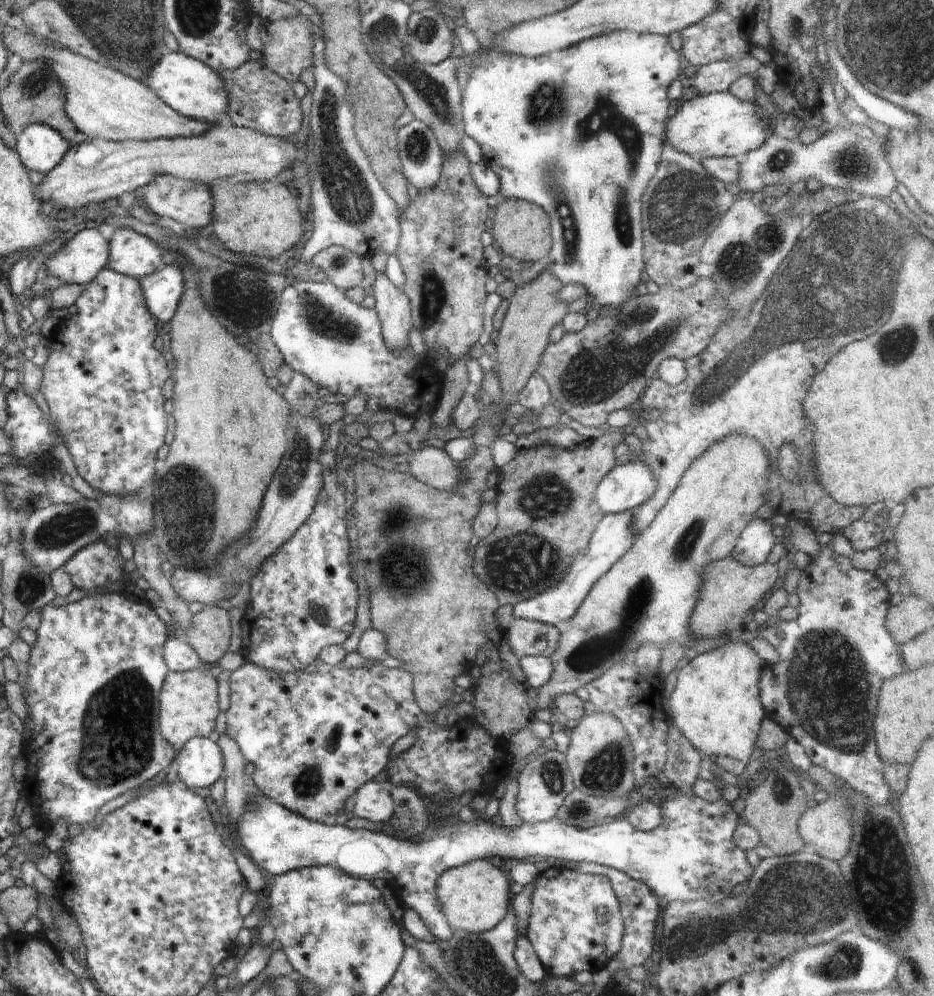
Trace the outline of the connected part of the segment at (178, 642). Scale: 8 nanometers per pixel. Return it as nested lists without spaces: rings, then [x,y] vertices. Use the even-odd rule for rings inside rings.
[[[168,637],[162,650],[164,650],[164,662],[170,671],[198,670],[204,665],[198,658],[198,651],[187,640]]]

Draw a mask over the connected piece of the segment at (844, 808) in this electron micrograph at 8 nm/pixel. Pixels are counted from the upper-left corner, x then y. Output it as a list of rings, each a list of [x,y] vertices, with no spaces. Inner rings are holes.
[[[844,796],[827,797],[813,808],[807,808],[797,824],[798,834],[804,841],[804,848],[814,850],[818,856],[839,862],[848,854],[852,840],[852,822],[848,812],[848,800]]]

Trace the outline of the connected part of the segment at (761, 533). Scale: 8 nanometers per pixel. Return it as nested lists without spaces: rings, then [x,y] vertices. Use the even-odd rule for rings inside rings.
[[[755,517],[742,530],[730,557],[744,566],[764,564],[776,544],[775,540],[772,521]]]

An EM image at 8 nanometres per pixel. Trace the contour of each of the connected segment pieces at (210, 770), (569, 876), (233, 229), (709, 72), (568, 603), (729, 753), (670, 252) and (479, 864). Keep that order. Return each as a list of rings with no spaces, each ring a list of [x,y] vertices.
[[[209,737],[190,738],[177,756],[178,781],[190,789],[208,788],[224,776],[222,750]]]
[[[551,866],[539,872],[531,898],[531,914],[525,935],[542,963],[541,975],[572,977],[576,972],[598,972],[620,952],[624,923],[619,902],[606,876],[574,872],[562,866]]]
[[[218,179],[209,182],[208,186],[215,205],[211,222],[213,232],[226,248],[230,246],[232,252],[278,256],[296,244],[304,244],[309,218],[300,216],[296,198],[284,184],[261,180],[236,183]]]
[[[750,56],[738,60],[737,63],[714,61],[700,65],[687,83],[698,92],[698,95],[726,92],[732,86],[732,82],[743,74],[755,72],[760,66],[760,62]]]
[[[626,510],[604,516],[600,520],[600,524],[596,526],[596,530],[592,532],[592,538],[590,538],[586,550],[578,552],[574,556],[570,570],[564,574],[564,578],[561,578],[561,581],[554,584],[550,590],[538,594],[538,596],[532,596],[528,600],[520,600],[518,604],[515,604],[513,606],[515,618],[538,621],[555,627],[559,622],[572,618],[578,612],[578,608],[595,582],[634,546],[636,534],[632,528],[633,511]]]
[[[728,642],[724,646],[716,648],[711,652],[706,652],[696,656],[693,660],[690,660],[689,664],[686,664],[683,668],[678,671],[676,686],[672,692],[668,702],[665,707],[668,713],[671,716],[672,722],[676,725],[676,728],[682,732],[682,736],[698,750],[698,754],[706,761],[707,758],[713,760],[716,763],[716,766],[719,766],[721,770],[724,770],[734,776],[740,776],[746,770],[748,762],[758,753],[756,744],[758,734],[760,734],[760,725],[762,718],[766,716],[765,710],[763,709],[761,700],[760,700],[760,688],[758,688],[758,682],[760,682],[760,674],[762,674],[762,666],[764,665],[763,659],[758,656],[752,648],[745,642]]]
[[[663,144],[663,146],[656,174],[648,182],[641,200],[644,271],[648,274],[648,278],[660,288],[672,286],[676,290],[682,290],[692,286],[700,278],[700,249],[712,234],[714,227],[720,224],[728,208],[736,202],[736,196],[730,193],[725,183],[713,180],[710,172],[700,164],[698,159],[684,152],[678,152],[670,144]]]
[[[474,859],[442,872],[436,880],[436,896],[452,930],[478,934],[492,930],[506,916],[512,905],[512,884],[509,875],[500,867],[485,859]]]

